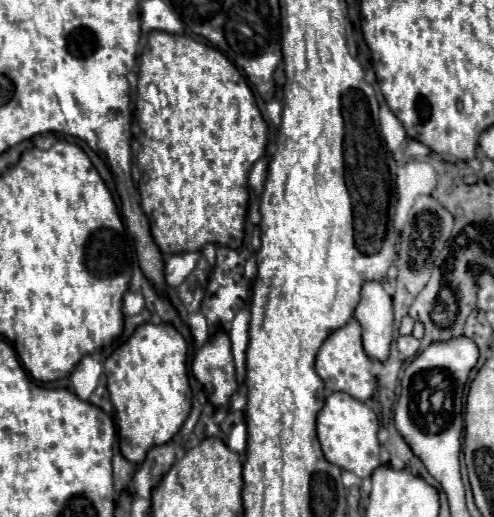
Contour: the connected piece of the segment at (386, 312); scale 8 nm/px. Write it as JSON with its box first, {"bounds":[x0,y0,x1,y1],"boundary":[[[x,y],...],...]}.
{"bounds":[354,280,394,360],"boundary":[[[370,280],[362,284],[362,298],[354,310],[354,318],[362,326],[366,354],[376,360],[386,360],[394,336],[394,310],[392,296],[380,282]]]}

